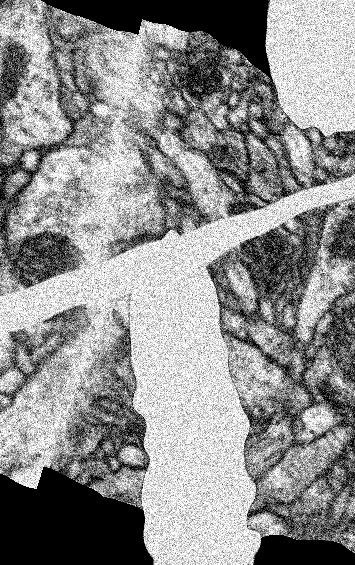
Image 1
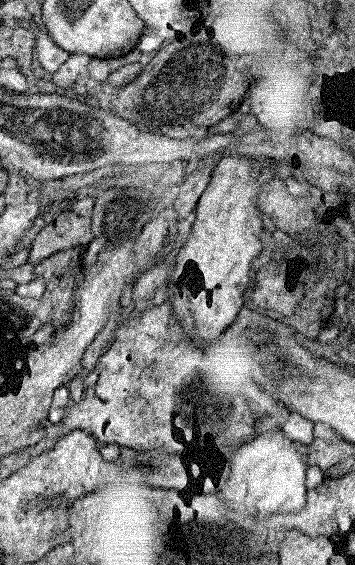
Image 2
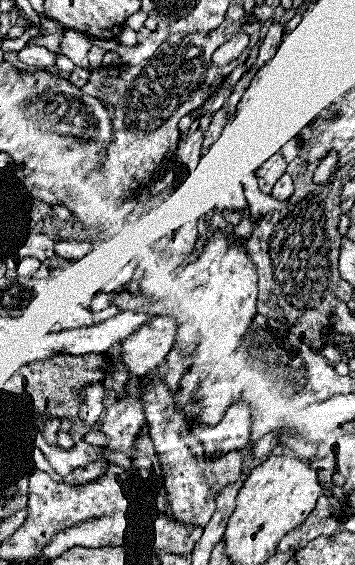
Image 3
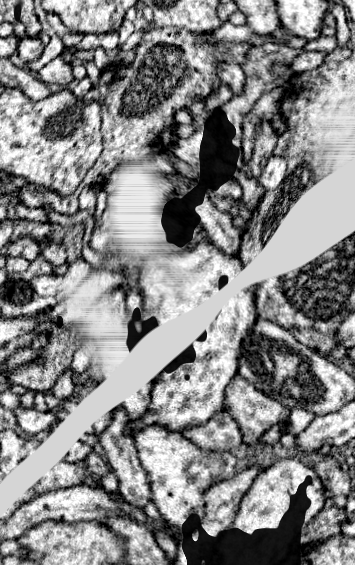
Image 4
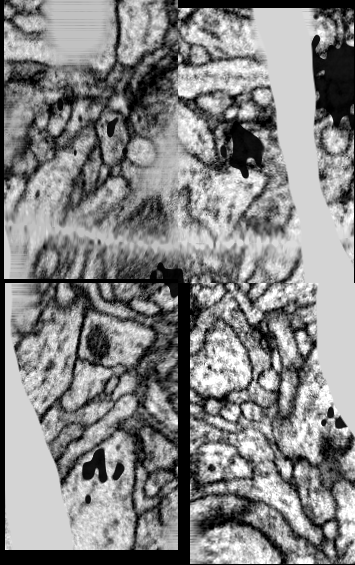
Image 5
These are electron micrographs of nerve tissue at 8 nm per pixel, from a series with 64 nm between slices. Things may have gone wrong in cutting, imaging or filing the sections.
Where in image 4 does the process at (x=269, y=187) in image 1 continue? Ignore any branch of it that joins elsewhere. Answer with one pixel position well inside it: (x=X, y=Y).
(x=56, y=255)

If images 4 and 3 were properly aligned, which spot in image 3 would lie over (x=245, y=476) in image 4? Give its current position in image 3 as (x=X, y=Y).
(x=245, y=473)

